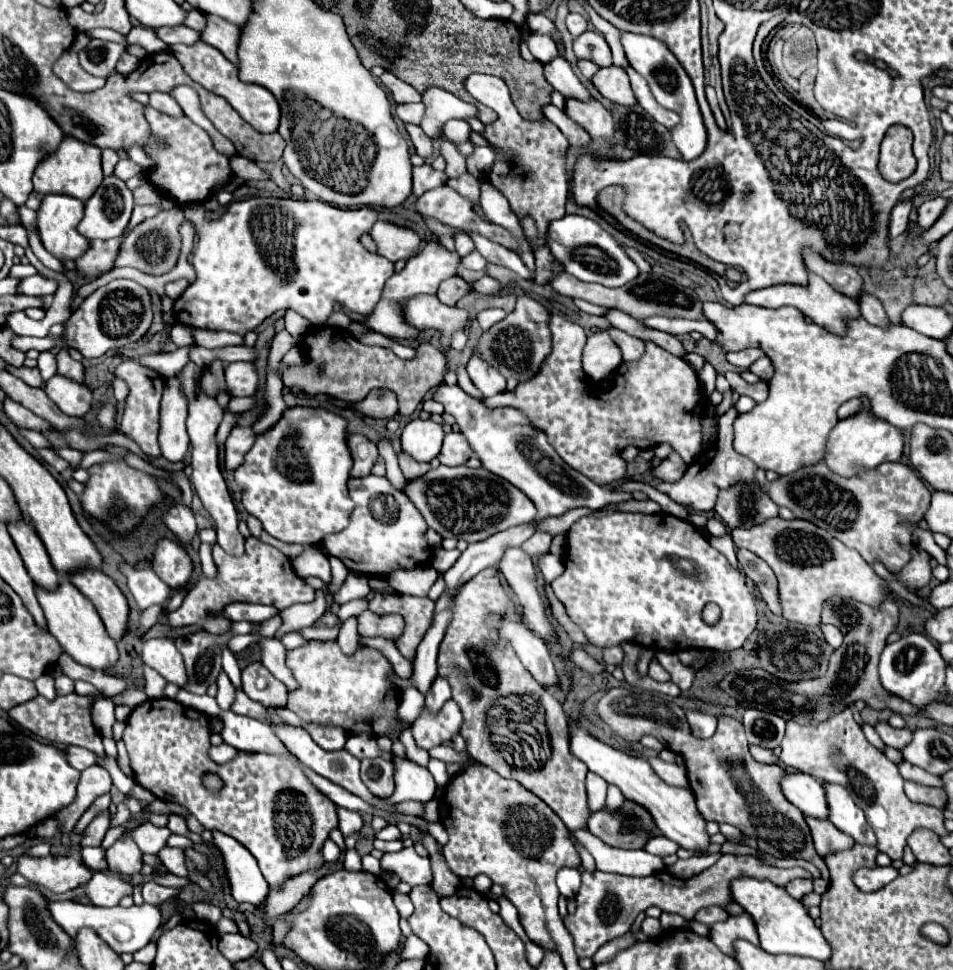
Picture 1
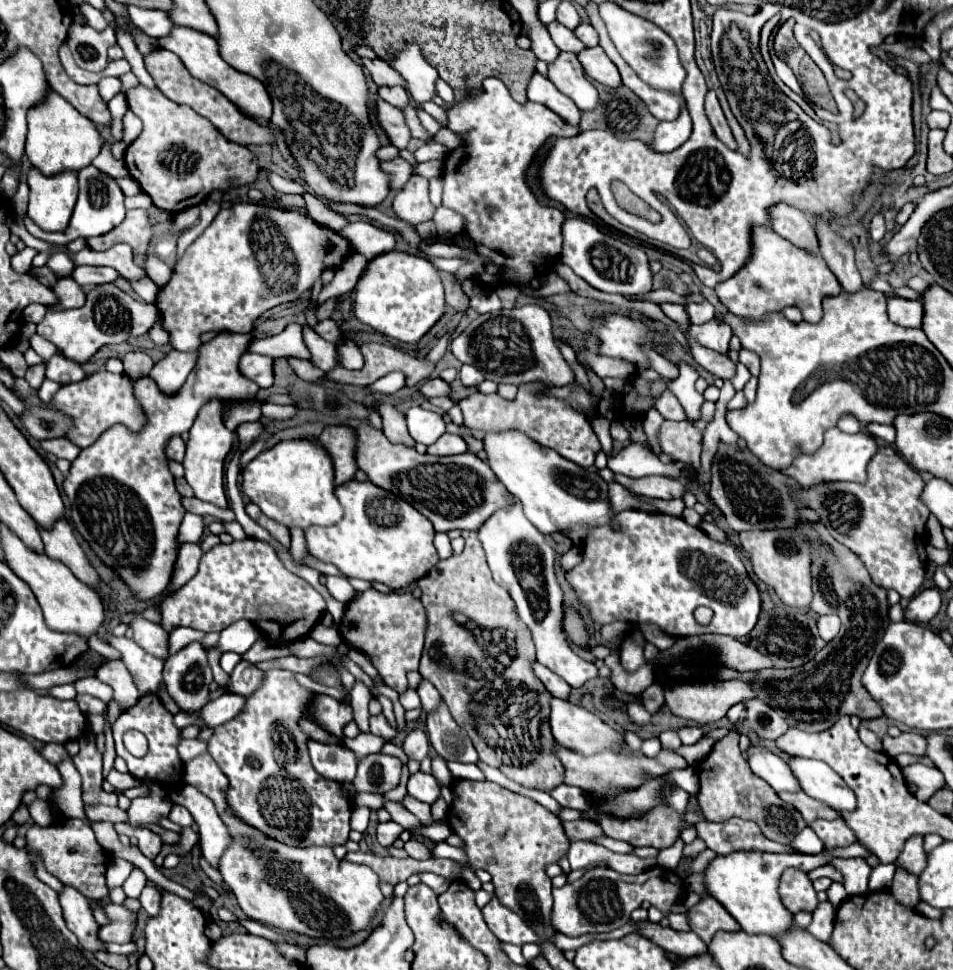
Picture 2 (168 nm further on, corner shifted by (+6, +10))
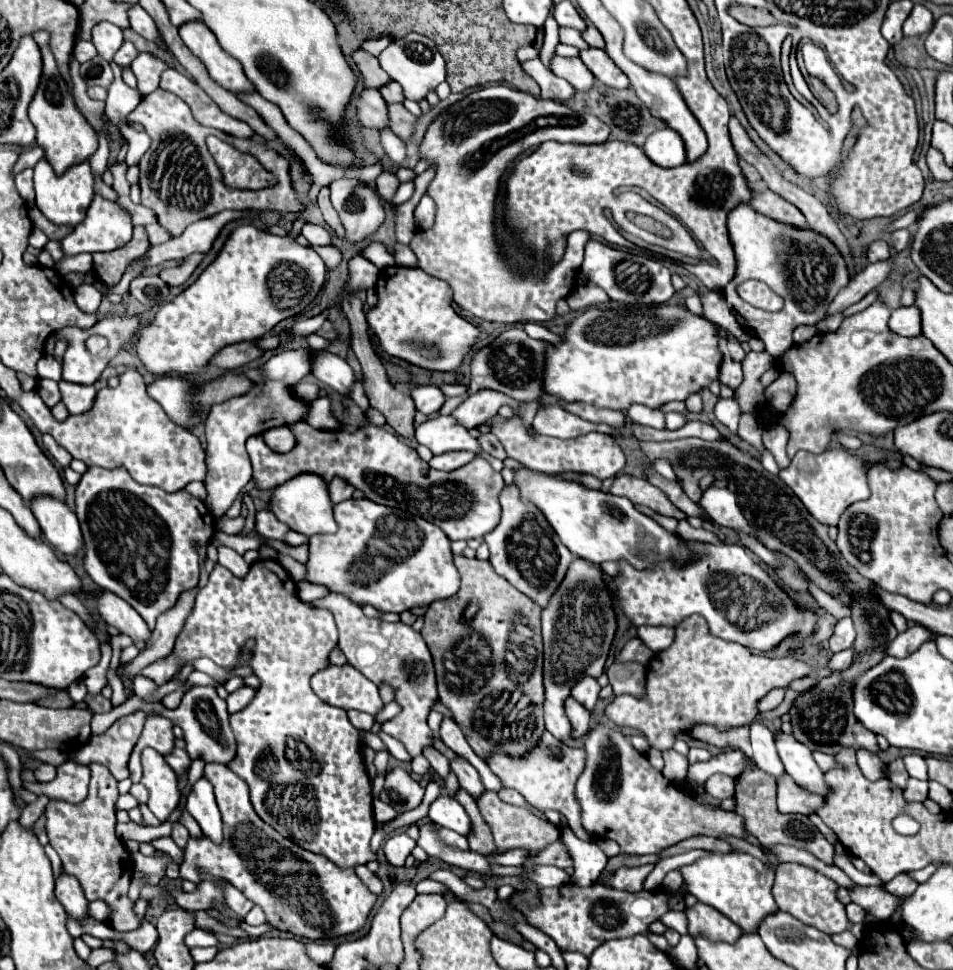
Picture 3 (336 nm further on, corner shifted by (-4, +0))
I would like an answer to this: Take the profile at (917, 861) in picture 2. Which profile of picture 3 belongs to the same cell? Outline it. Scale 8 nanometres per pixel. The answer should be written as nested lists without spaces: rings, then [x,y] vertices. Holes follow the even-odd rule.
[[[898,873],[892,881],[886,883],[886,891],[896,897],[910,897],[918,887],[918,881],[914,881],[908,873]]]

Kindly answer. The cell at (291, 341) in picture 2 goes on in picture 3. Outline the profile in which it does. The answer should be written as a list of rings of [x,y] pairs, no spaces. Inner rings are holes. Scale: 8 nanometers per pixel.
[[[312,351],[310,367],[312,367],[312,375],[320,383],[328,385],[330,389],[334,389],[342,395],[348,395],[350,385],[354,383],[354,371],[342,357],[334,355],[330,351]]]

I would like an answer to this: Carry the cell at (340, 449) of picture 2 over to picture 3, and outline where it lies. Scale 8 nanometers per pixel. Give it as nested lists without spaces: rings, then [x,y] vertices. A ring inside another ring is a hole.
[[[334,477],[334,479],[330,481],[328,489],[330,489],[330,499],[332,499],[332,503],[346,501],[346,499],[350,499],[352,493],[354,493],[354,487],[352,487],[350,483],[346,483],[344,479],[338,479],[338,477]]]

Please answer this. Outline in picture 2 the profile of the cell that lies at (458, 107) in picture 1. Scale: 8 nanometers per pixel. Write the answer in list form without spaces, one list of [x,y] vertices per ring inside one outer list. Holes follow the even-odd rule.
[[[416,41],[406,43],[402,51],[394,53],[390,59],[390,65],[404,77],[408,85],[408,93],[416,103],[430,101],[436,95],[434,81],[438,79],[438,71],[426,61]]]

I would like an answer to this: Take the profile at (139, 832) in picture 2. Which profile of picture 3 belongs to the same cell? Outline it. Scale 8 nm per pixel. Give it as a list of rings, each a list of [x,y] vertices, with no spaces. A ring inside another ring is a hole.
[[[162,853],[162,855],[152,855],[152,857],[144,857],[144,855],[134,855],[132,857],[134,861],[134,867],[142,873],[148,873],[148,875],[158,875],[158,877],[164,877],[166,873],[166,867],[168,863],[172,863],[172,857],[168,853]]]

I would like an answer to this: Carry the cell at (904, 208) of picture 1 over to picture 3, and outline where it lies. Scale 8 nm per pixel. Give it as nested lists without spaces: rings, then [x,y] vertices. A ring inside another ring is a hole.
[[[878,239],[868,247],[868,261],[870,263],[876,263],[876,261],[882,261],[882,259],[888,259],[888,257],[890,257],[890,245],[886,241]]]

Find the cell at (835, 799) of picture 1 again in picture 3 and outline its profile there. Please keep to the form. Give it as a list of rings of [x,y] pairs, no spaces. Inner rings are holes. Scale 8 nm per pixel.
[[[776,735],[778,755],[784,763],[786,773],[804,789],[822,797],[828,797],[830,787],[824,781],[824,773],[812,759],[812,751],[798,743],[792,735]]]

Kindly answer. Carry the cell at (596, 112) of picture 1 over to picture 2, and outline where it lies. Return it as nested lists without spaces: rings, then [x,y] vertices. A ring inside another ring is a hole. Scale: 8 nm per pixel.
[[[560,53],[552,65],[548,65],[548,79],[568,95],[580,111],[590,111],[598,103],[598,91],[588,81],[578,57],[574,53]]]

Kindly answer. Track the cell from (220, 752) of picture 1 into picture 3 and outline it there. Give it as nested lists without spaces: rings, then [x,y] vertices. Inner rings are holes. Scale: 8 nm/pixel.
[[[176,749],[170,757],[166,757],[166,761],[168,761],[168,765],[176,771],[176,777],[178,777],[178,779],[186,773],[186,769],[188,769],[190,763],[192,763],[190,755],[186,753],[186,749]]]

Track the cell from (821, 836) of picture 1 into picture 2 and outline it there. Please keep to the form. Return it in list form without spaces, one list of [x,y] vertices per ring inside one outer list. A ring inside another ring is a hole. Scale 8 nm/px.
[[[796,791],[796,793],[778,793],[782,801],[794,805],[802,817],[806,819],[806,823],[812,823],[814,819],[818,817],[824,817],[824,819],[836,819],[836,811],[834,809],[828,809],[828,805],[824,805],[822,801],[816,801],[812,797],[808,797],[804,791]]]

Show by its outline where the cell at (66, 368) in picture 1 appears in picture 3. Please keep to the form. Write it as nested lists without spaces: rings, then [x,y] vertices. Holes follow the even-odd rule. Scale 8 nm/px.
[[[60,381],[60,393],[62,393],[62,401],[68,407],[70,413],[78,415],[82,411],[88,411],[92,407],[96,389],[94,385],[78,385],[78,383],[70,383],[70,381]]]

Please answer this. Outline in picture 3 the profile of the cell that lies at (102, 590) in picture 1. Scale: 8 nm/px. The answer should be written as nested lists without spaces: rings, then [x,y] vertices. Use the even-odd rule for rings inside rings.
[[[40,497],[30,503],[30,509],[40,523],[44,539],[52,547],[56,547],[64,555],[78,555],[84,541],[78,519],[66,503],[50,497]]]

